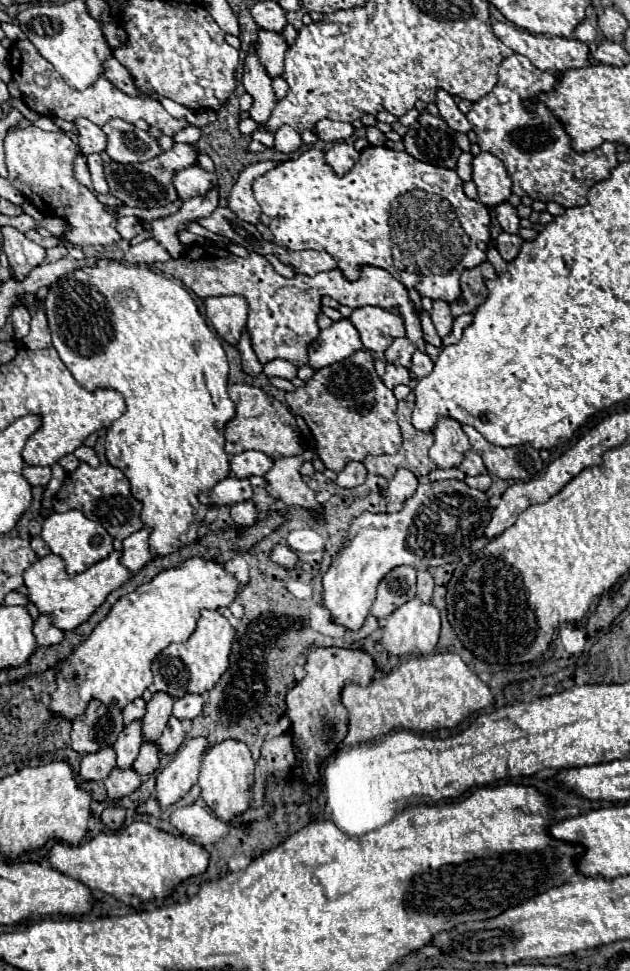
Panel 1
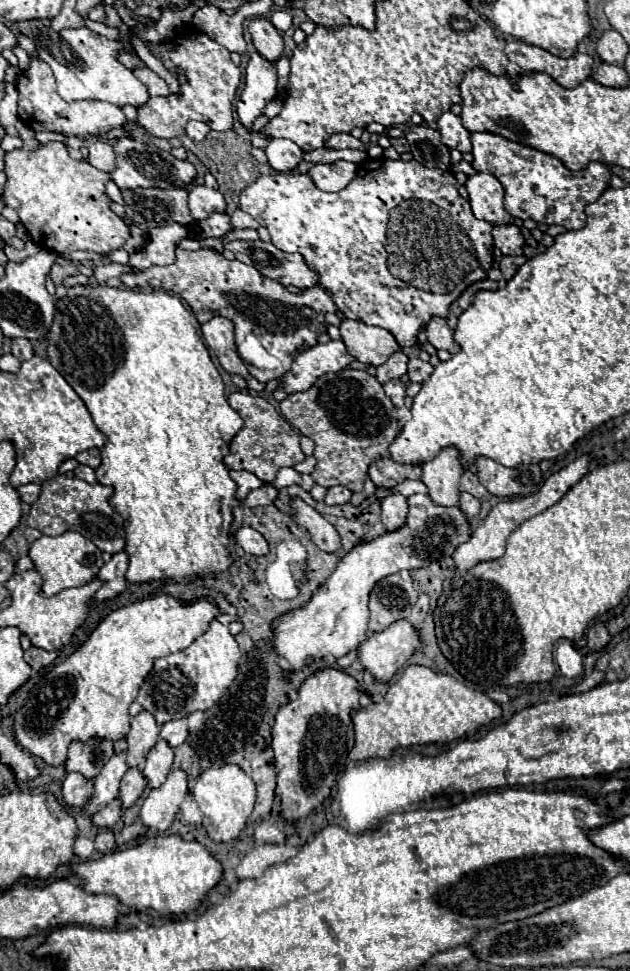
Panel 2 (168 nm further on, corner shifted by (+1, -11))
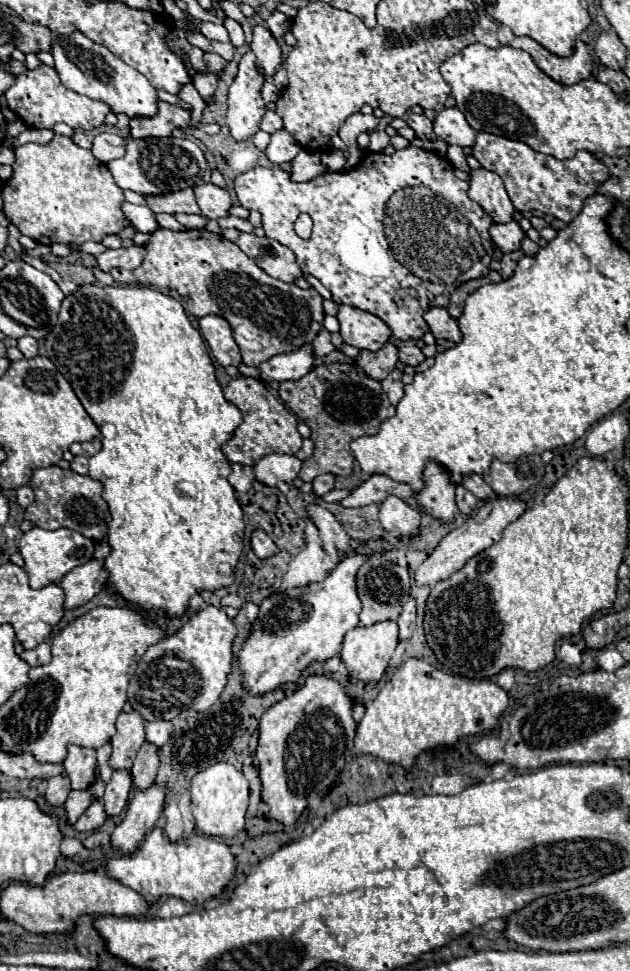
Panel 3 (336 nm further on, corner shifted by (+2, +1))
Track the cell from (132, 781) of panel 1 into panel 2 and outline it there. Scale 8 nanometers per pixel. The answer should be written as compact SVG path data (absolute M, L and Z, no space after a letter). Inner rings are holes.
M115 798L111 804L107 804L105 808L101 808L95 816L93 816L93 824L99 828L111 828L115 822L121 820L125 808L121 804L119 798Z

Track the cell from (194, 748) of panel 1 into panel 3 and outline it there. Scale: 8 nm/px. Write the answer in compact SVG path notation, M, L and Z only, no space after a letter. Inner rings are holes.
M152 784L144 792L134 792L134 798L130 800L128 810L124 814L124 820L110 834L110 842L118 852L122 854L134 852L136 846L144 840L144 836L156 826L158 818L162 816L164 794L166 788L160 784Z

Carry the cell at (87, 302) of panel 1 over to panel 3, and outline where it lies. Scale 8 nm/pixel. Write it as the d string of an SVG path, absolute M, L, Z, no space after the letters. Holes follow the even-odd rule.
M124 284L80 286L76 292L72 292L64 298L62 310L58 314L58 322L46 338L46 356L54 362L58 372L70 382L70 386L76 392L78 400L82 402L84 410L88 412L88 416L94 420L94 424L98 426L98 430L102 434L102 438L100 438L102 450L90 458L88 474L90 474L90 478L102 482L102 486L104 486L102 498L106 500L110 516L112 516L112 522L108 524L108 534L106 534L106 542L112 552L104 558L104 570L108 572L108 586L112 588L112 592L116 596L120 596L122 600L126 600L134 606L140 606L142 610L162 610L166 614L166 618L176 618L176 616L184 614L190 598L196 592L202 592L202 590L212 592L212 590L234 584L234 570L236 570L240 552L244 548L242 538L244 538L246 524L244 524L244 512L234 496L234 488L228 484L230 462L222 454L222 444L228 442L232 438L234 430L240 426L242 412L224 398L222 388L216 380L214 364L208 356L206 344L204 344L200 332L190 324L182 304L176 298L166 296L148 286L124 286ZM108 426L114 428L112 436L104 434L104 430Z

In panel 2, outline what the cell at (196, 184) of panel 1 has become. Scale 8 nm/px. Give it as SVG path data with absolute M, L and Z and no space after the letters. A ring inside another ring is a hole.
M195 184L189 190L189 210L195 220L205 220L213 212L225 210L225 198L219 190L209 188L205 184Z

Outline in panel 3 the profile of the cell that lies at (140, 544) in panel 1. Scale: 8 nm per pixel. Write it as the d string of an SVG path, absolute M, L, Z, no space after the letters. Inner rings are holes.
M90 560L84 566L70 570L58 584L64 590L64 608L80 608L92 596L96 596L108 580L108 572L104 572L100 560Z

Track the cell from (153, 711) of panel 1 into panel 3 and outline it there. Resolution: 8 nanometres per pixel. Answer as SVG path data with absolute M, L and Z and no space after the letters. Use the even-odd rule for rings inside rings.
M122 712L116 720L116 734L112 736L112 754L110 768L112 770L128 770L132 768L132 760L136 752L144 744L144 720L136 716L136 712Z

